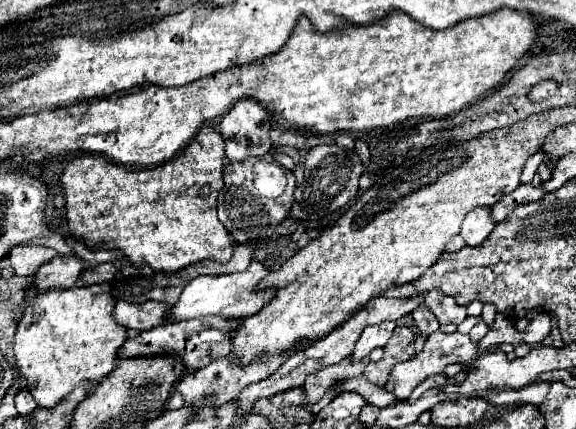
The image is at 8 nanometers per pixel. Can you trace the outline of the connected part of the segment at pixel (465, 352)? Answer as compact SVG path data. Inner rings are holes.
M437 330L437 332L433 332L433 334L427 338L427 342L425 342L425 346L423 346L423 352L419 352L415 358L411 358L411 360L407 360L407 362L401 362L401 364L397 364L397 366L393 368L391 378L389 378L389 382L385 384L385 388L391 390L391 392L393 392L395 396L399 396L399 398L409 398L409 394L415 390L415 386L417 386L419 382L423 382L427 376L433 376L433 374L443 372L443 368L445 368L447 364L455 364L455 362L459 362L459 364L469 364L469 362L473 362L475 358L479 358L479 354L481 354L481 352L479 352L477 344L471 342L469 336L459 334L459 332L443 334L441 330Z

